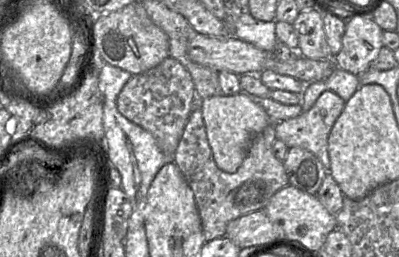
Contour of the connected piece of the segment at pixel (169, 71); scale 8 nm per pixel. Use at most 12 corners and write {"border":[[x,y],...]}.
{"border":[[176,59],[132,75],[119,112],[174,155],[200,101]]}

